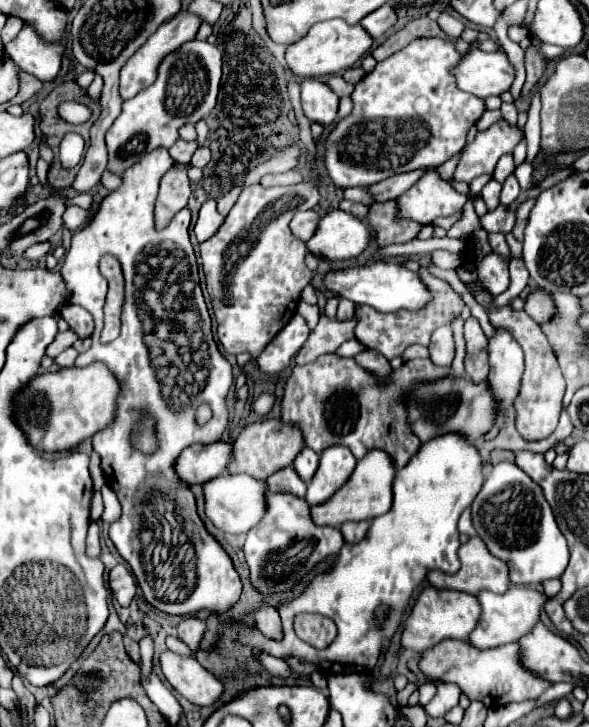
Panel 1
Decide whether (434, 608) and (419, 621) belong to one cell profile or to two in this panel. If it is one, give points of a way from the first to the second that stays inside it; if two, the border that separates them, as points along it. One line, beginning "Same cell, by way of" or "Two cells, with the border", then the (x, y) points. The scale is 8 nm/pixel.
Same cell, by way of (436, 624)

